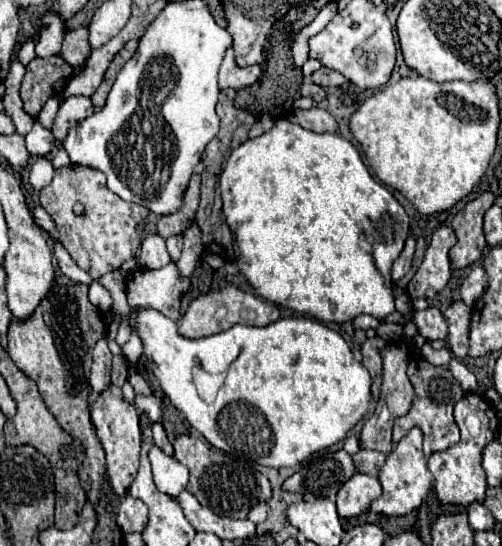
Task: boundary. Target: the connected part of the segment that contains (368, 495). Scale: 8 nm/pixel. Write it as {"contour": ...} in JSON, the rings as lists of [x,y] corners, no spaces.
{"contour":[[[355,472],[337,492],[337,510],[341,518],[359,516],[369,504],[381,496],[381,482],[375,476]]]}

